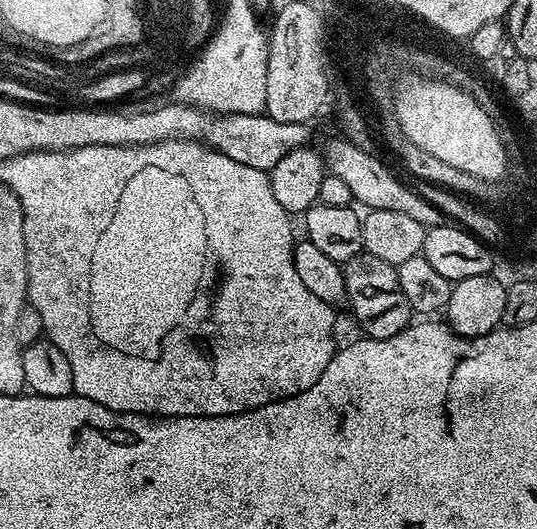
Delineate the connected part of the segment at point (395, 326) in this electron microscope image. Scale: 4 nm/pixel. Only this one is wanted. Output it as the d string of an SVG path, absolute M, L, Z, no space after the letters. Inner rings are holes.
M365 252L352 256L344 263L342 279L346 285L346 302L351 312L358 317L359 324L366 329L363 330L365 337L396 336L396 332L411 325L412 311L408 296L404 296L404 291L400 289L398 268L388 264L388 260L380 260Z

